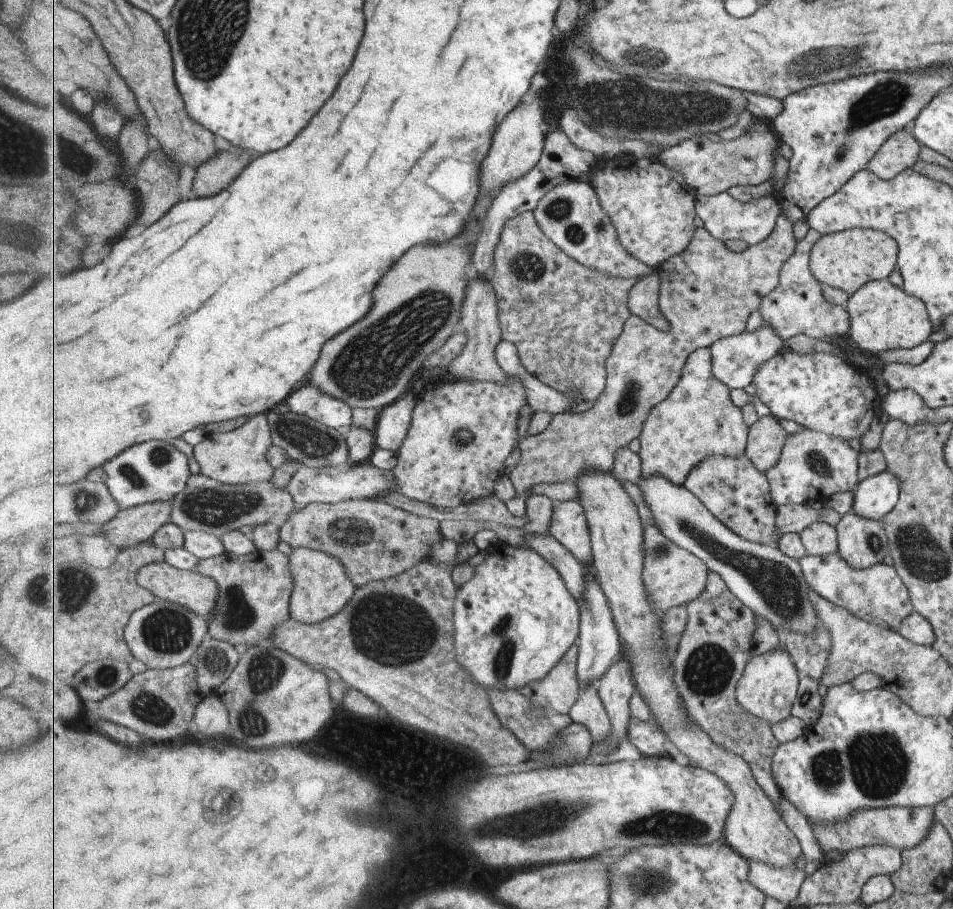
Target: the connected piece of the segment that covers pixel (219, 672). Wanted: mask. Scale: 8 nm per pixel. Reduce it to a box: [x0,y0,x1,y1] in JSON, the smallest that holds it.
[194,633,242,697]

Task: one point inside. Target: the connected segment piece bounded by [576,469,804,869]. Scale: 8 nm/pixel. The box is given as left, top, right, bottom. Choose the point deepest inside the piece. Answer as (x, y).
(755, 828)

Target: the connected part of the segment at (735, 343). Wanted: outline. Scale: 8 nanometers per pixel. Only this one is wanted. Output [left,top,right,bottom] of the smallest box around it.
[711,324,785,389]

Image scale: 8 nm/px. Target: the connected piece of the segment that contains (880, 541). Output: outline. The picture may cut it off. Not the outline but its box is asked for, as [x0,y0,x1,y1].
[834,511,888,568]

